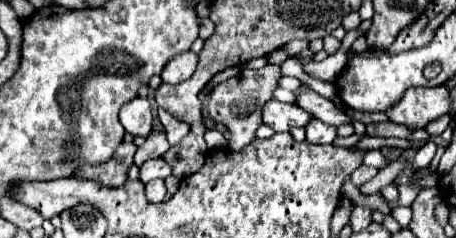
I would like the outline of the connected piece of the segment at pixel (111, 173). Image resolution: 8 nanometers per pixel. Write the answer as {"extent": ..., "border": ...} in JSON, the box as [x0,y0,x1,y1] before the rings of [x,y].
{"extent":[72,142,136,186],"border":[[[122,142],[120,150],[100,166],[82,166],[72,178],[78,180],[96,180],[106,186],[122,186],[128,180],[128,166],[132,166],[132,158],[136,154],[136,144]]]}

